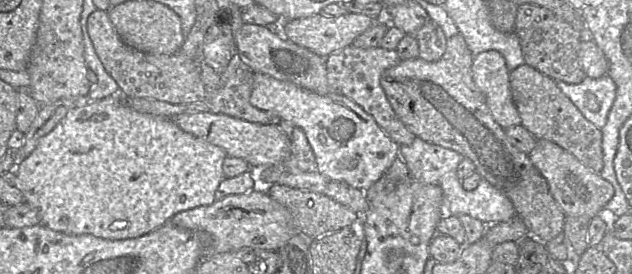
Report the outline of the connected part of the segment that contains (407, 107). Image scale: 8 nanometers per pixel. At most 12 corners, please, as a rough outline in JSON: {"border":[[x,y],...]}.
{"border":[[458,32],[380,83],[425,142],[470,159],[546,243],[566,215],[473,82]]}

